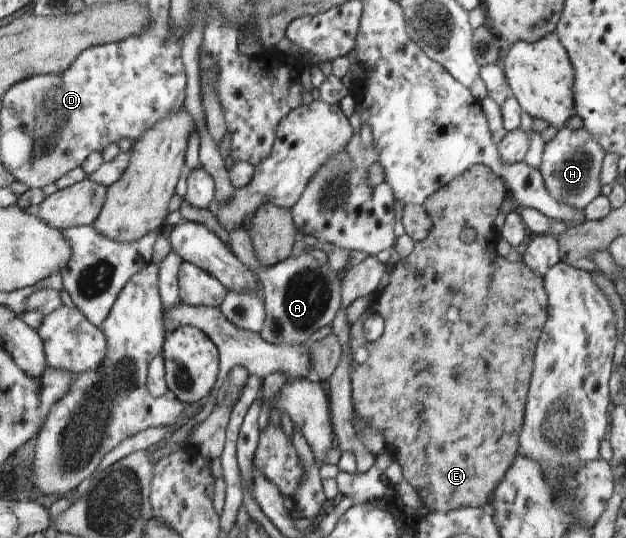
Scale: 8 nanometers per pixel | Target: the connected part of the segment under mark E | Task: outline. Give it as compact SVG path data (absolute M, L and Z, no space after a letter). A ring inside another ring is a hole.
M483 164L470 167L458 178L452 179L445 187L430 195L423 202L422 206L427 210L429 217L432 219L431 231L423 241L415 242L409 257L400 260L394 266L387 286L382 292L376 294L376 297L371 301L365 312L357 321L350 325L348 344L350 345L351 355L353 356L359 347L365 347L368 351L368 359L364 363L359 364L354 362L353 358L350 361L349 375L352 385L352 402L355 416L383 434L387 452L390 455L394 455L395 461L401 466L404 479L418 491L423 505L427 506L430 513L444 514L451 510L468 508L469 506L472 508L488 508L495 487L498 486L500 479L506 474L506 471L518 455L519 434L524 422L526 397L532 371L534 370L535 351L533 349L535 349L544 323L547 321L549 309L548 297L542 276L535 275L535 272L530 270L525 264L507 261L497 253L496 245L500 235L493 221L497 217L501 202L507 196L509 196L509 191L506 183L499 176L496 176L491 171L491 168ZM465 227L475 229L477 238L475 238L473 245L469 245L459 238L459 233ZM373 313L381 315L384 319L385 329L383 335L377 341L369 343L363 337L363 324Z

